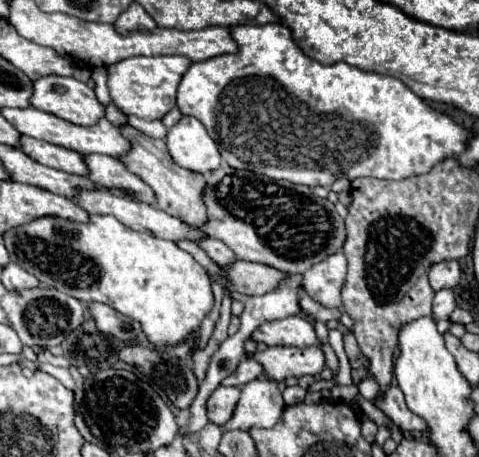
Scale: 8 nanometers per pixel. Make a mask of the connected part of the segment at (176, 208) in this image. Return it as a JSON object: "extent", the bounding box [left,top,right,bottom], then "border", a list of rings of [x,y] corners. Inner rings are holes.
{"extent":[120,125,208,225],"border":[[[130,125],[122,127],[120,131],[124,133],[124,137],[128,137],[128,141],[132,141],[132,153],[128,153],[128,157],[122,157],[122,163],[154,189],[158,207],[166,213],[172,213],[174,217],[180,217],[182,221],[188,221],[188,225],[204,225],[208,221],[206,205],[202,199],[206,189],[204,175],[178,167],[174,161],[170,163],[170,153],[166,149],[164,139],[152,139]]]}

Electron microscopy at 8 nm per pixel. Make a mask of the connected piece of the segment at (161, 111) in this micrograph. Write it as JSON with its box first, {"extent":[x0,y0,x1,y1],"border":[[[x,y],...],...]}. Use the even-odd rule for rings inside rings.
{"extent":[108,55,192,121],"border":[[[158,55],[158,57],[128,57],[108,67],[108,91],[112,103],[124,115],[136,115],[146,121],[162,119],[172,107],[176,107],[176,87],[184,69],[188,69],[192,61],[188,57],[176,55]]]}

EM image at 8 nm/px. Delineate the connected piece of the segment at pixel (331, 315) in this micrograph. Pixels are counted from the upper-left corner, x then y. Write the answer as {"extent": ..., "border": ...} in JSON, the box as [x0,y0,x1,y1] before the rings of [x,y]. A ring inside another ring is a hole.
{"extent":[298,287,342,323],"border":[[[298,287],[298,303],[300,303],[300,309],[304,315],[308,315],[310,319],[314,321],[322,321],[322,323],[328,323],[332,319],[340,319],[342,311],[340,309],[330,309],[330,307],[324,307],[320,303],[316,303],[302,287]]]}

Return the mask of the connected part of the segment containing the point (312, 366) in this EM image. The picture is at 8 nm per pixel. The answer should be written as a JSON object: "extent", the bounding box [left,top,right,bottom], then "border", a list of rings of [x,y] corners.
{"extent":[254,347,326,381],"border":[[[268,347],[254,353],[256,361],[264,365],[264,371],[274,381],[284,381],[286,377],[320,375],[326,357],[320,347]]]}

